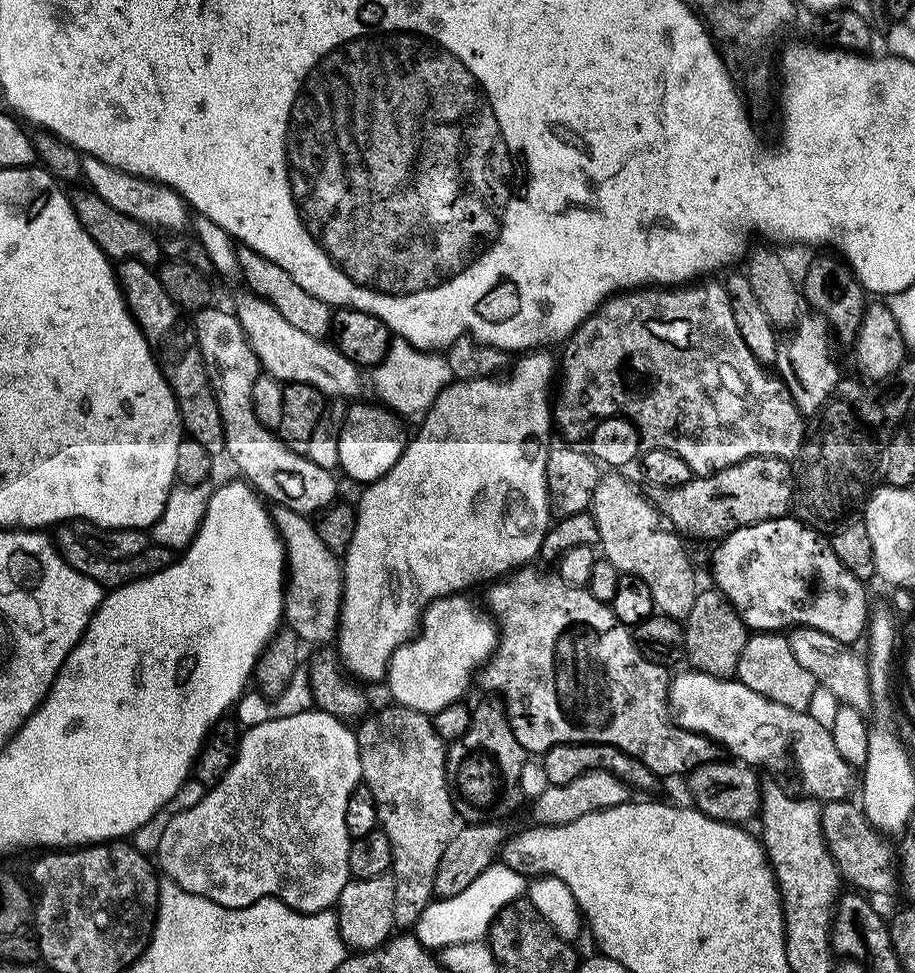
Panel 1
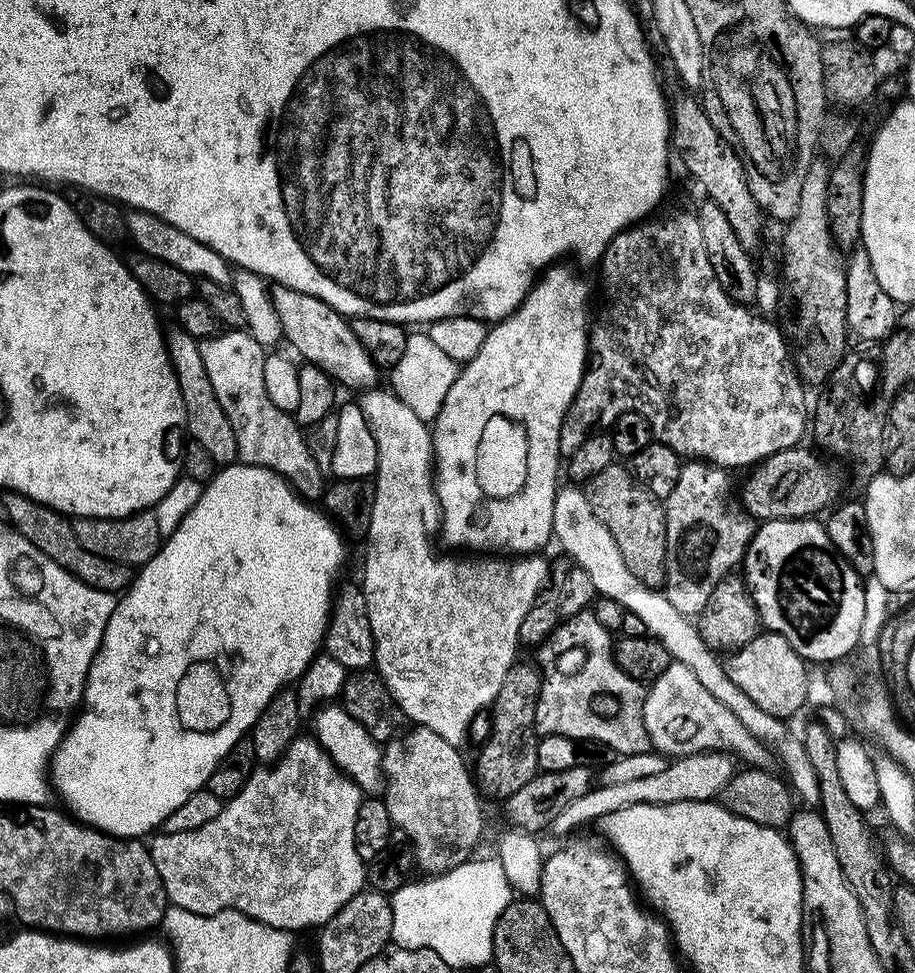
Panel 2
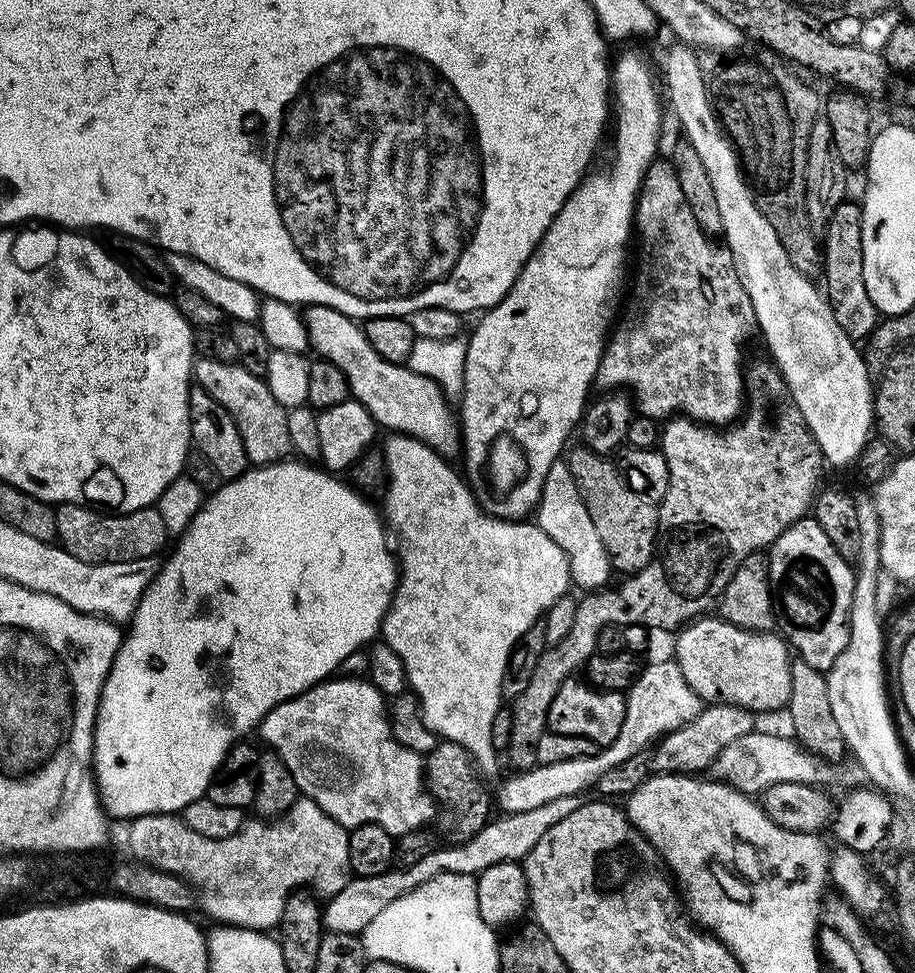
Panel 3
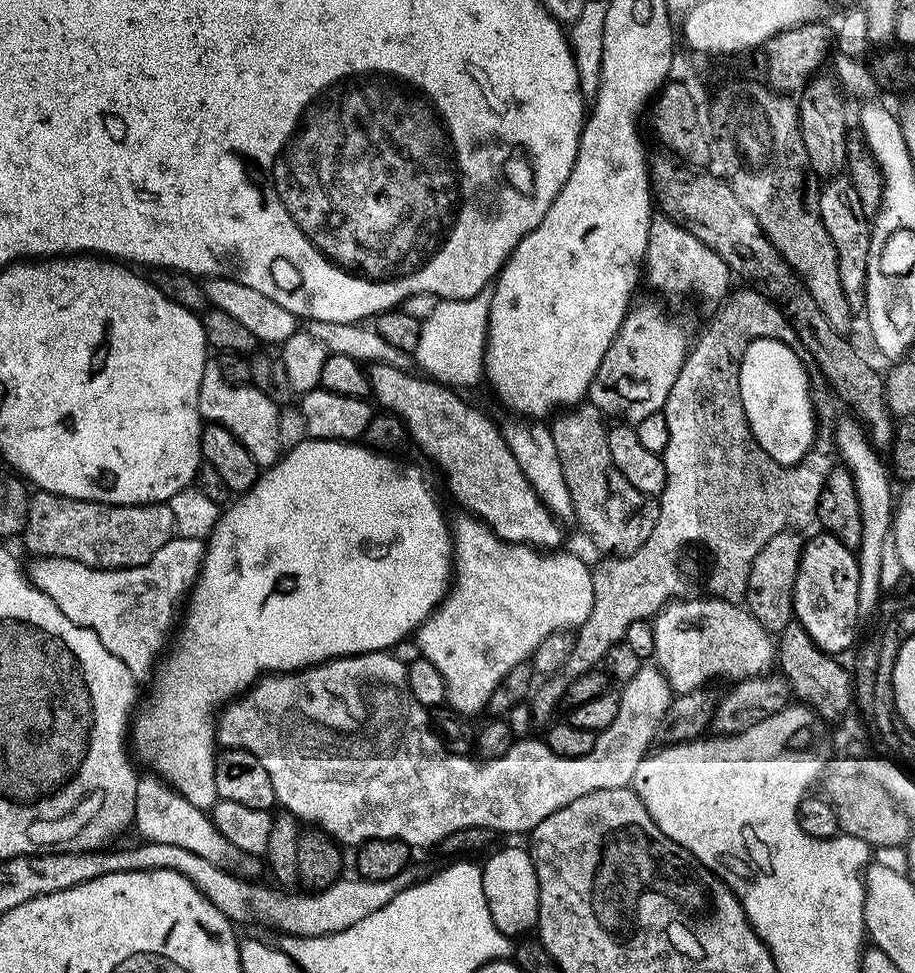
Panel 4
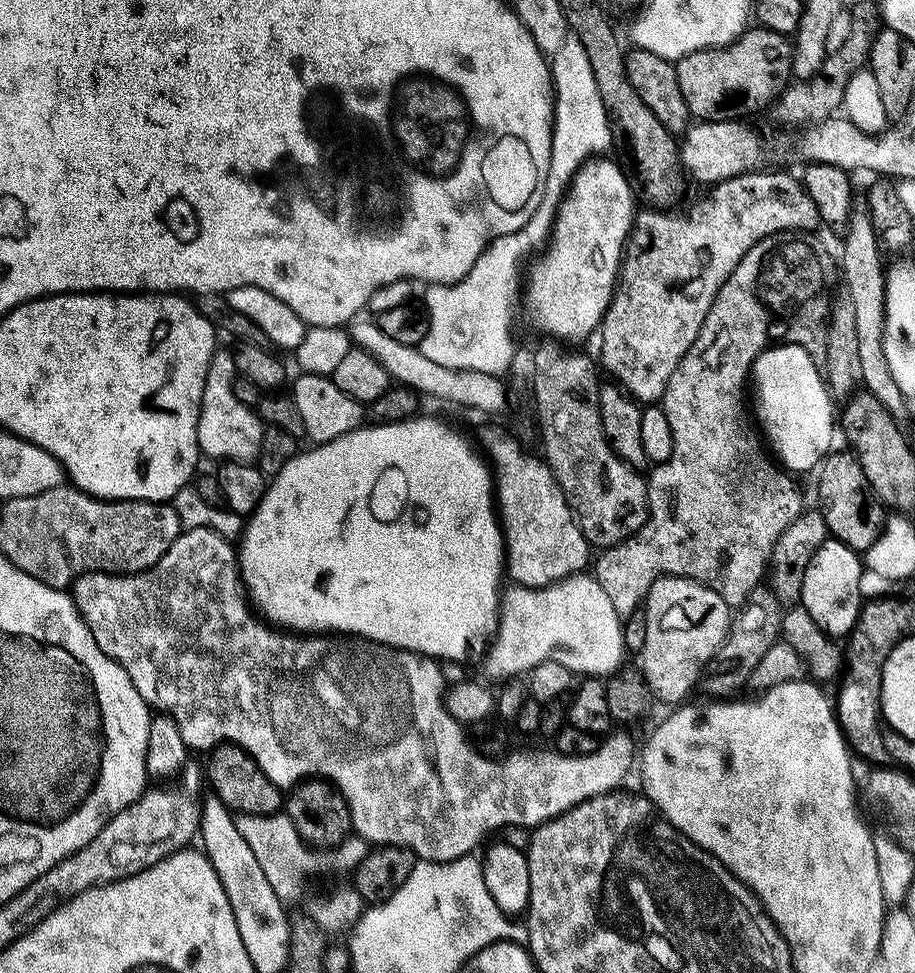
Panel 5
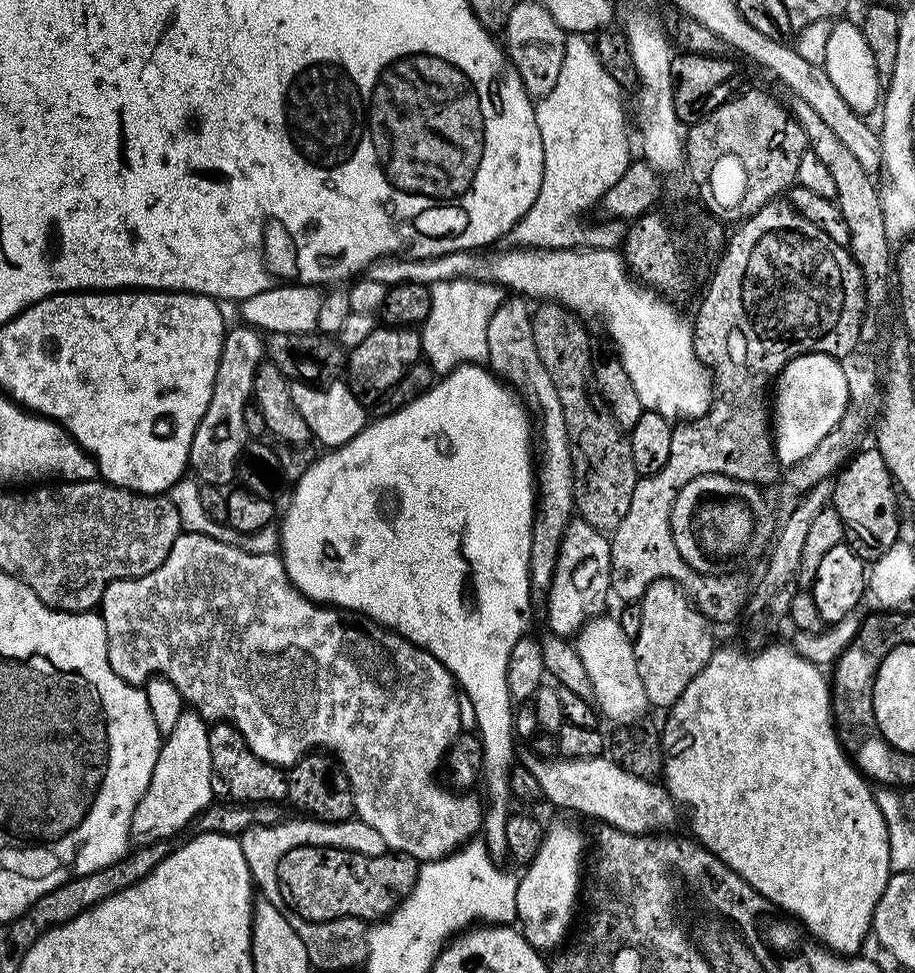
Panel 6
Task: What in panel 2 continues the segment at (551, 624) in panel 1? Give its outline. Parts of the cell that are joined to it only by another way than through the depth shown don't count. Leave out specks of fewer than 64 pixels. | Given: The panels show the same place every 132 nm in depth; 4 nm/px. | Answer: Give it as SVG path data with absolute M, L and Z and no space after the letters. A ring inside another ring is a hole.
M585 610L561 619L548 639L535 649L535 663L540 674L540 692L536 695L536 731L540 736L566 734L566 738L575 740L596 740L620 756L638 755L650 748L644 726L646 688L619 668L613 656L614 636L604 629L603 622L594 613Z

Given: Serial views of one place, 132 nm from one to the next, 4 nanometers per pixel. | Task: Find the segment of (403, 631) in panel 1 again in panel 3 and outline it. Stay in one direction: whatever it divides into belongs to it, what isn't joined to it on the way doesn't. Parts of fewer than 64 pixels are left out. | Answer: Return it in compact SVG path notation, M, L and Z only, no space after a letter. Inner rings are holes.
M636 52L622 53L617 60L615 57L614 67L610 72L610 88L614 93L614 124L616 120L616 137L612 140L612 161L605 168L598 169L599 167L597 167L595 170L589 171L588 175L580 181L580 185L568 195L568 200L562 206L562 210L558 210L554 222L550 222L546 234L522 266L514 286L510 286L508 293L493 308L487 309L479 317L481 320L477 322L472 337L467 337L466 340L468 349L466 350L466 370L464 371L464 394L458 400L458 423L462 437L462 461L464 460L465 468L463 471L466 473L466 479L481 508L489 512L491 516L498 517L499 520L523 521L527 517L524 515L527 512L529 515L540 503L542 482L546 482L546 474L550 474L550 466L558 463L559 456L556 455L560 451L562 451L561 453L565 451L564 443L567 442L568 435L571 432L573 435L574 429L583 417L584 409L590 400L588 391L594 388L596 371L600 365L600 355L604 353L606 329L609 327L608 307L615 302L616 295L620 292L620 275L624 272L624 251L628 248L628 236L630 240L634 232L636 196L640 193L640 183L644 177L644 171L658 156L656 143L660 140L660 98L662 102L662 96L660 92L660 96L656 93L656 80L652 77L651 66Z

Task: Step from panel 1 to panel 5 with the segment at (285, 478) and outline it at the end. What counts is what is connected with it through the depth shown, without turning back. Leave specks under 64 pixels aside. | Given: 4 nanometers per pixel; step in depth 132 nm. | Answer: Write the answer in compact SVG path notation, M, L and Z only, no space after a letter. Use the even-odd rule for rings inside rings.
M223 354L213 356L206 374L206 386L202 390L200 417L198 418L198 446L212 462L233 460L239 464L252 464L259 457L264 444L266 425L255 411L252 412L236 397L232 383L238 380L238 364L227 360Z

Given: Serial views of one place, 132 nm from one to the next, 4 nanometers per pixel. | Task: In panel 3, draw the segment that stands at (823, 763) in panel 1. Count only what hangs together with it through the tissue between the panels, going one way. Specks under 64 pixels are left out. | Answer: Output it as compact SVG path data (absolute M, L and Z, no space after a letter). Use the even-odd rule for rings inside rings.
M675 659L660 660L641 671L626 692L626 718L622 718L622 726L618 730L618 738L614 742L603 745L592 756L579 756L570 762L554 762L553 764L537 764L535 768L517 771L500 788L500 804L505 813L514 813L537 809L545 806L552 799L565 798L566 795L579 796L591 789L610 766L618 766L626 762L626 758L634 758L634 754L645 751L653 742L666 736L668 732L690 722L702 709L702 701L686 682L682 670Z

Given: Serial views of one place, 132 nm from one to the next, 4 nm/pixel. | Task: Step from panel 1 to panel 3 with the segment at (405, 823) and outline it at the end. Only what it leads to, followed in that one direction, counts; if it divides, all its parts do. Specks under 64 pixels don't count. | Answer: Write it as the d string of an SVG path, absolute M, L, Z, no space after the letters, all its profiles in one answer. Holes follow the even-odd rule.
M441 739L424 760L424 774L427 791L431 792L433 800L442 809L444 828L448 831L447 843L458 845L474 838L488 823L490 814L488 814L488 792L483 784L485 781L476 765L472 763L472 755L462 746Z

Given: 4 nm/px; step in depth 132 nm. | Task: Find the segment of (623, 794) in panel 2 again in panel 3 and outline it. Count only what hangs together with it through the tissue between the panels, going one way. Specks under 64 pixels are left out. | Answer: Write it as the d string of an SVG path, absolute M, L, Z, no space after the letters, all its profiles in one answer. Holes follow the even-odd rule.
M753 730L735 738L724 746L713 760L710 767L711 775L717 781L722 781L744 795L751 796L762 794L770 785L776 785L778 782L800 782L803 785L814 785L819 788L836 787L844 788L843 790L867 785L868 775L855 757L850 756L839 761L826 760L801 747L799 741L793 737L785 736ZM566 795L565 798L552 799L545 806L538 806L537 809L507 813L501 815L502 818L498 820L494 818L488 821L482 830L466 843L440 846L421 858L419 862L406 867L391 868L382 875L353 877L346 888L329 897L325 903L324 927L331 932L357 935L396 898L406 895L436 876L444 873L477 876L502 861L519 863L538 844L539 839L550 830L550 827L572 814L574 810L578 810L582 803L584 800L581 795Z

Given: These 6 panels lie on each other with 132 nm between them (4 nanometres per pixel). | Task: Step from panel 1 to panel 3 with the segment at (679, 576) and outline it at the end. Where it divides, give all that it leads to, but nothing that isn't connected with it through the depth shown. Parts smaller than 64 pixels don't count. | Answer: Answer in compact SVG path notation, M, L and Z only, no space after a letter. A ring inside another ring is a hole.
M583 446L570 452L566 462L570 466L570 474L574 474L574 486L578 486L582 502L586 502L586 511L598 530L598 538L602 538L602 546L606 546L613 569L620 574L642 570L654 559L658 547L657 505L634 494L634 490L622 482L615 463L607 455Z

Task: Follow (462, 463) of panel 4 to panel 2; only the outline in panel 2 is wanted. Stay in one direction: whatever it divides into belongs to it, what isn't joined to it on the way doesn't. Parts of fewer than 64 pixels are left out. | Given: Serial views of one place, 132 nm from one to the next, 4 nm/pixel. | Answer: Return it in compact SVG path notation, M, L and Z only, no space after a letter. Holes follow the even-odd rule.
M273 283L270 291L275 313L281 323L283 339L301 361L318 366L337 385L344 387L345 384L348 388L356 388L355 390L377 387L376 363L372 361L370 354L366 354L362 342L358 342L351 323L345 317L326 302L310 294L302 294L302 290L287 288L285 284Z

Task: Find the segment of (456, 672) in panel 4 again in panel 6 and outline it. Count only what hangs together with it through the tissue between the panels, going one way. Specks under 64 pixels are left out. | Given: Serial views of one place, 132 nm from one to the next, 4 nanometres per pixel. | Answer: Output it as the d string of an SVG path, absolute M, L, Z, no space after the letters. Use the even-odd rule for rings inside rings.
M601 614L588 621L580 629L574 640L574 647L582 658L582 666L586 666L586 674L590 674L590 682L594 686L595 703L601 717L613 720L616 726L632 726L650 705L646 698L646 690L642 690L642 678L638 678L638 666L632 649L633 637L622 630L619 619Z

